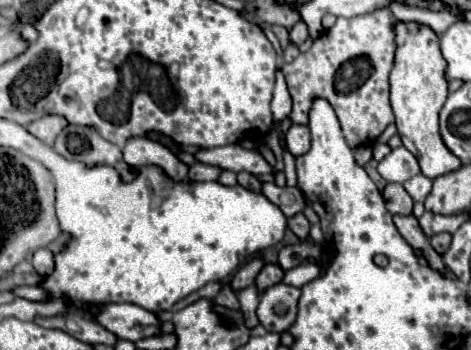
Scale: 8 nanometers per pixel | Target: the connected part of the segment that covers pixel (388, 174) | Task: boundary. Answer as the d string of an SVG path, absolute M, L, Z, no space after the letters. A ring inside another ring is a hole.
M400 146L378 164L378 172L386 182L406 182L408 178L420 174L420 164L412 152Z

